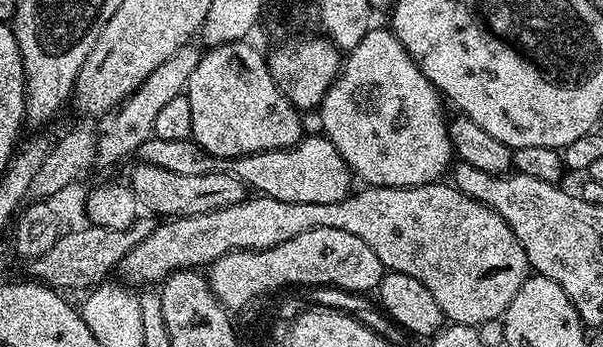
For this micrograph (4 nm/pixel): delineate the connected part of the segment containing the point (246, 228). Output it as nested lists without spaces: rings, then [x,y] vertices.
[[[443,184],[359,187],[363,189],[356,188],[337,203],[285,203],[281,199],[253,195],[241,203],[221,207],[217,211],[163,219],[156,224],[155,230],[148,237],[141,239],[141,243],[137,243],[137,247],[133,247],[129,255],[125,255],[121,266],[124,277],[122,280],[132,286],[151,287],[154,286],[151,285],[154,281],[162,283],[170,273],[176,273],[179,269],[198,270],[200,267],[210,267],[214,261],[221,259],[221,255],[238,249],[277,247],[277,243],[285,243],[285,239],[293,239],[293,235],[301,235],[301,231],[333,227],[337,231],[349,231],[349,235],[357,235],[357,239],[369,246],[369,251],[373,251],[377,259],[381,259],[384,270],[413,275],[413,279],[417,279],[417,283],[425,286],[429,295],[437,299],[437,307],[441,307],[448,322],[478,327],[486,321],[498,321],[506,313],[517,291],[521,291],[521,287],[527,282],[529,266],[525,251],[517,235],[513,235],[509,223],[501,219],[496,209],[465,195],[454,184]]]

